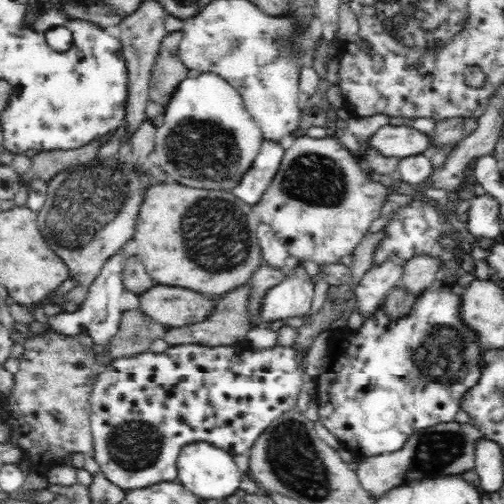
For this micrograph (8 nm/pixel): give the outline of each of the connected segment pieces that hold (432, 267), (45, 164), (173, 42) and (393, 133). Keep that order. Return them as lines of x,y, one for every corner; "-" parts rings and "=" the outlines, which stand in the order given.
414,256
402,264
400,285
412,296
420,296
424,290
429,290
432,281
438,278
439,259
431,256
=
93,143
76,150
52,150
52,152
38,152
32,158
30,168
21,177
22,183
41,180
48,183
62,170
80,164
88,164
97,157
101,143
=
182,30
166,32
155,58
154,74
149,80
149,100
161,106
165,106
175,86
178,86
178,83
182,82
190,72
179,55
182,33
=
388,124
378,129
371,141
372,149
378,149
386,156
401,159
422,153
429,153
433,144
431,136
410,126

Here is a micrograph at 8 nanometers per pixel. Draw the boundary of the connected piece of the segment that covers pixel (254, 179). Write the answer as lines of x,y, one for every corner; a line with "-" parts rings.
264,140
252,164
231,188
231,193
254,206
262,198
278,172
284,151
285,144

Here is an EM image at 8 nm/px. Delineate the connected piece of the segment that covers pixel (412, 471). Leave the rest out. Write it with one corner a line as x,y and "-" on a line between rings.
455,420
419,428
410,434
402,448
361,459
356,470
360,485
372,498
378,499
398,486
459,475
464,470
475,470
478,437
484,436
475,426
470,423
459,424

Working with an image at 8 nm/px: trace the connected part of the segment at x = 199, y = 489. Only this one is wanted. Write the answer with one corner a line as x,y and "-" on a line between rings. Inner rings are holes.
208,441
191,442
182,446
179,450
176,467
178,472
176,481
201,500
221,499
234,494
240,488
241,477
244,476
237,468
233,455

